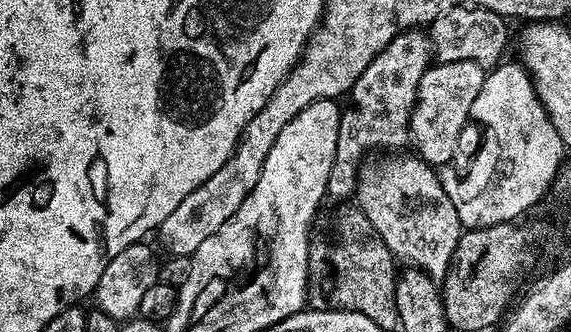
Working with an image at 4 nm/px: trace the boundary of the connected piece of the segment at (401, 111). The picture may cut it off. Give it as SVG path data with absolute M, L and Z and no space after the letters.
M423 29L404 30L358 76L350 91L352 103L343 107L338 128L336 159L330 168L327 197L351 199L362 167L371 150L396 152L399 146L409 145L412 110L416 107L418 84L422 76L433 65L432 39Z

